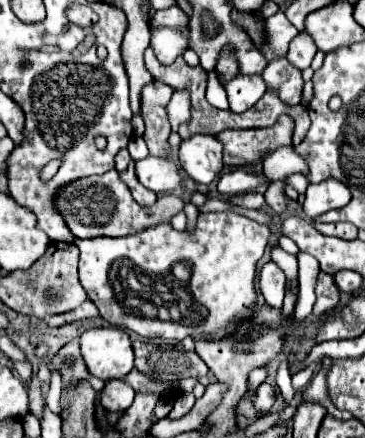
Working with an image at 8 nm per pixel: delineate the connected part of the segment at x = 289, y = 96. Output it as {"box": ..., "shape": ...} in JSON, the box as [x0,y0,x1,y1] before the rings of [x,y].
{"box":[263,55,303,105],"shape":[[[285,55],[269,61],[269,65],[263,71],[263,81],[267,89],[275,91],[275,95],[283,103],[297,105],[301,101],[301,89],[303,89],[301,71],[297,67],[291,67]]]}

